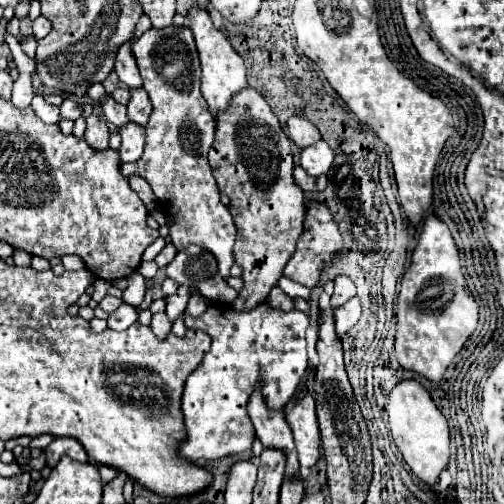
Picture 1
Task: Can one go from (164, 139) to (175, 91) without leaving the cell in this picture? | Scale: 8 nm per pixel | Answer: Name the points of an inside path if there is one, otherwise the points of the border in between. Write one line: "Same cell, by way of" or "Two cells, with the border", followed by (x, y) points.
Same cell, by way of (166, 139)

